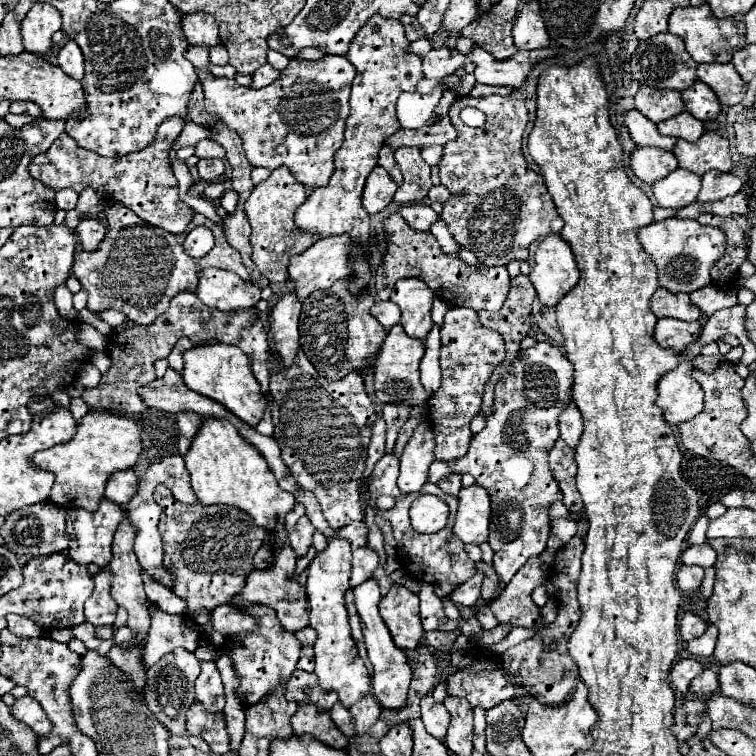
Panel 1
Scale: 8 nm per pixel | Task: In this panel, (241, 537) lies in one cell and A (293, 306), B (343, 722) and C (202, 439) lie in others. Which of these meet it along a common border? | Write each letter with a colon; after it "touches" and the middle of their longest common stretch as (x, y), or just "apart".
A: apart
B: apart
C: touches (240, 509)

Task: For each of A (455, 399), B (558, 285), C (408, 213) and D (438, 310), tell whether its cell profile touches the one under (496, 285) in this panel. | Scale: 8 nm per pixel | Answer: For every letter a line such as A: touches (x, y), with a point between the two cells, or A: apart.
A: touches (465, 308)
B: apart
C: touches (409, 225)
D: touches (444, 300)

